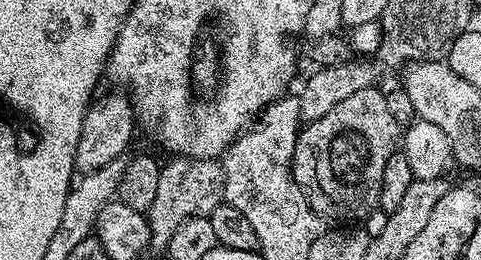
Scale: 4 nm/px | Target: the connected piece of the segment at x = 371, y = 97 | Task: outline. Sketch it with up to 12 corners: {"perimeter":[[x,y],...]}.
{"perimeter":[[368,86],[301,129],[292,179],[321,219],[379,207],[402,127]]}

